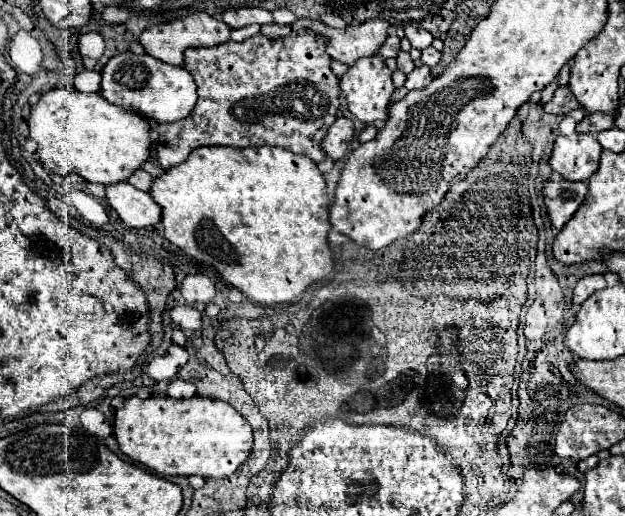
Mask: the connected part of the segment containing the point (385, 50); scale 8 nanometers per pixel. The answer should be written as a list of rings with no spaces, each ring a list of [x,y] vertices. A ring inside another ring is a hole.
[[[392,33],[392,35],[382,43],[382,47],[378,49],[378,53],[380,53],[384,59],[388,59],[388,57],[396,57],[398,51],[400,51],[400,39],[398,39],[394,33]]]

